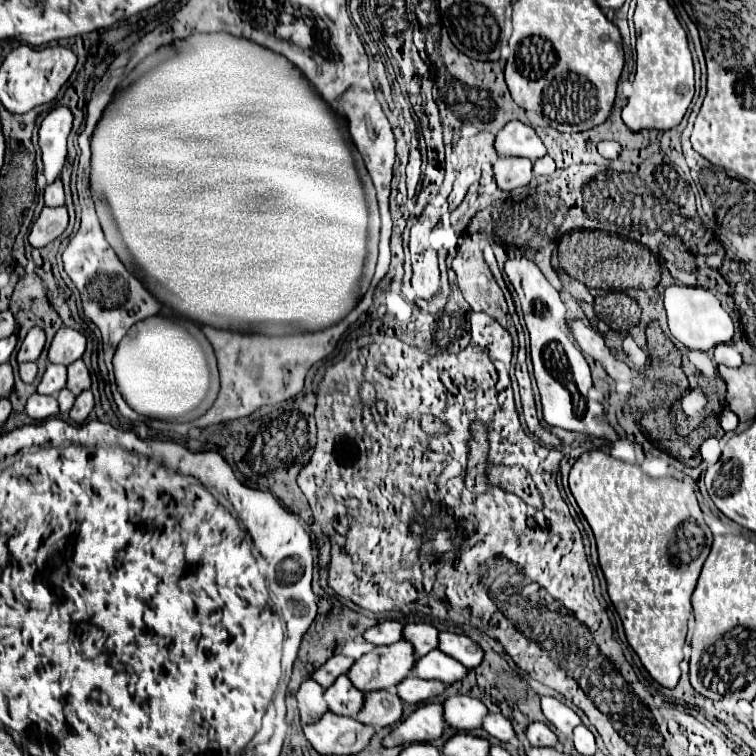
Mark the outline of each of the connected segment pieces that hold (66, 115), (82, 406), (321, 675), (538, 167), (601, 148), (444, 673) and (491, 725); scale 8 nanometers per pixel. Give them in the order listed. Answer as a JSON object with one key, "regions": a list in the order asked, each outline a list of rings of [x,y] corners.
{"regions":[[[[67,107],[53,109],[39,127],[39,149],[47,183],[53,183],[67,157],[67,137],[73,127],[73,113]]],[[[83,391],[83,395],[79,395],[79,397],[75,399],[75,405],[73,405],[73,409],[69,411],[69,417],[71,417],[75,423],[83,423],[83,421],[89,417],[91,409],[93,409],[93,393],[91,393],[91,391]]],[[[333,655],[333,657],[327,659],[319,669],[315,669],[315,671],[311,673],[311,679],[315,679],[321,687],[327,689],[329,685],[333,685],[333,681],[335,681],[339,675],[347,673],[351,665],[353,665],[353,659],[343,657],[343,655]]],[[[549,155],[537,159],[533,164],[533,171],[537,176],[550,175],[555,169],[555,162]]],[[[613,140],[601,141],[597,145],[597,149],[598,149],[598,152],[604,158],[609,160],[616,160],[622,151],[621,145],[618,142]]],[[[429,651],[427,655],[419,657],[415,667],[415,675],[421,679],[435,679],[441,683],[455,683],[467,675],[467,667],[463,667],[459,661],[443,655],[441,651]]],[[[489,713],[485,719],[483,719],[483,725],[481,725],[491,737],[499,739],[499,741],[511,741],[515,737],[513,733],[513,727],[511,723],[503,717],[503,715],[493,715]]]]}

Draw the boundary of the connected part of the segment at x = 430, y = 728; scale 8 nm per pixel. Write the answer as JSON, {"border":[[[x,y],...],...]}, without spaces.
{"border":[[[425,703],[417,707],[407,719],[397,723],[393,731],[383,739],[383,745],[393,747],[393,745],[425,743],[439,739],[443,731],[445,731],[443,707],[439,703]]]}

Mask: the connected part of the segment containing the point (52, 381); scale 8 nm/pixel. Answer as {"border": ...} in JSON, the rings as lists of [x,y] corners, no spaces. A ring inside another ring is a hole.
{"border":[[[49,365],[39,387],[37,393],[39,395],[57,395],[59,389],[63,389],[67,383],[67,369],[63,365]]]}

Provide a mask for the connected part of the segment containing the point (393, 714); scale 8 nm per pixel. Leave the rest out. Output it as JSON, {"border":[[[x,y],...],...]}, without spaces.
{"border":[[[391,689],[371,691],[365,695],[363,711],[359,711],[359,715],[355,719],[359,719],[359,723],[371,725],[375,729],[389,727],[403,719],[403,701]]]}

